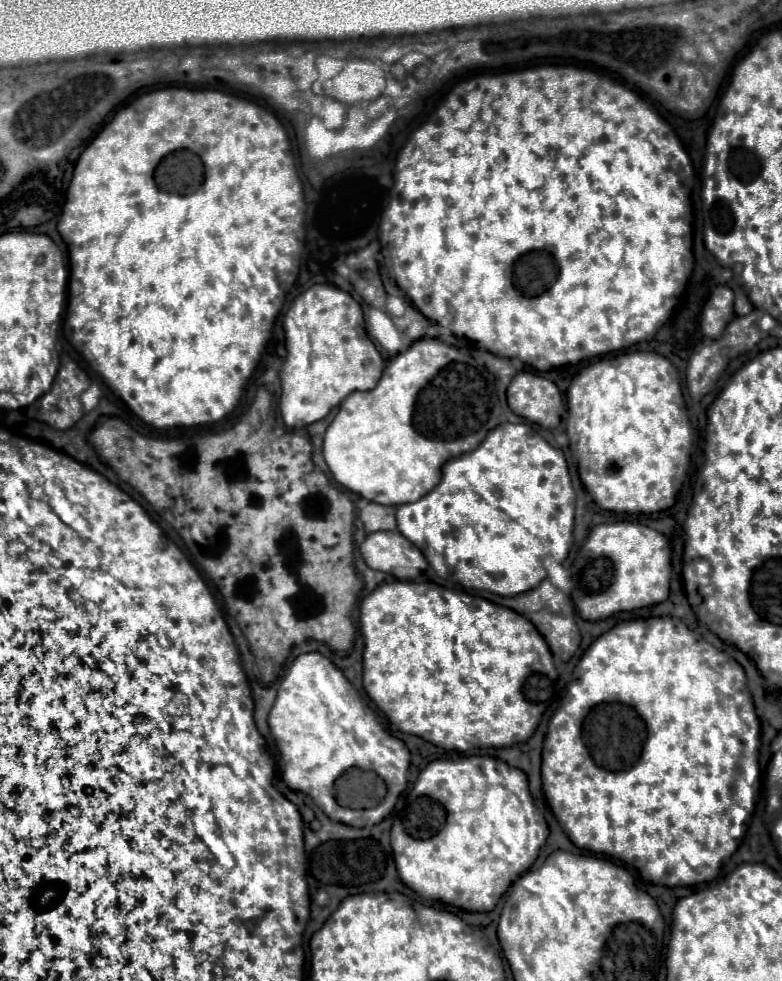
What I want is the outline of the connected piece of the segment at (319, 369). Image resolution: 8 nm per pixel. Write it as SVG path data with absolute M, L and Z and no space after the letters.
M316 284L304 294L300 294L290 310L284 316L285 346L288 350L284 366L280 370L282 396L280 396L280 414L288 428L302 430L312 422L322 420L328 412L338 406L350 392L372 390L382 374L384 362L372 340L364 330L364 318L360 304L344 290L328 284Z

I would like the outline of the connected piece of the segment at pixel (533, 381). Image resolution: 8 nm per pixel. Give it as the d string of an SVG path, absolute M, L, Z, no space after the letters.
M520 372L514 376L508 386L508 406L514 414L542 428L556 428L564 412L556 384L532 372Z

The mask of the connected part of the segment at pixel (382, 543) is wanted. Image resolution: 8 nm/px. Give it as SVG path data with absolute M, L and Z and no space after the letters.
M372 532L360 552L372 570L390 572L400 580L414 580L428 568L422 552L400 532Z

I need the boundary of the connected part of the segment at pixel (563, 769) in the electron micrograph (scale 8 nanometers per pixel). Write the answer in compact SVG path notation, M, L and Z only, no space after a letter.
M666 616L618 622L612 630L604 632L592 642L592 646L584 652L582 660L574 668L574 680L568 685L560 707L549 722L542 750L542 790L568 838L578 848L590 850L594 854L606 854L634 866L642 882L660 884L668 888L694 886L700 882L710 882L718 876L720 866L738 849L739 842L746 833L745 825L754 812L759 788L762 787L760 766L764 766L764 752L760 752L761 725L746 688L746 674L742 666L726 652L716 650L706 640L702 640L702 646L698 634L694 634L680 618Z

